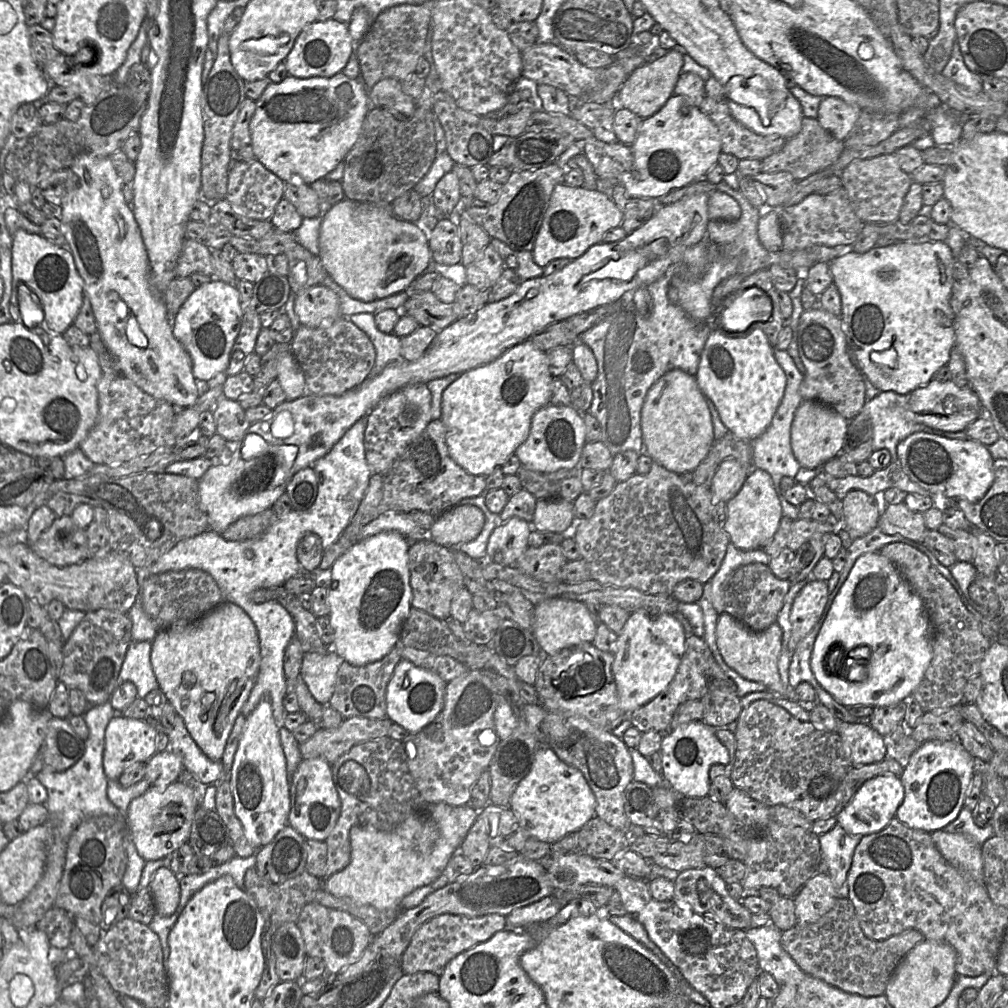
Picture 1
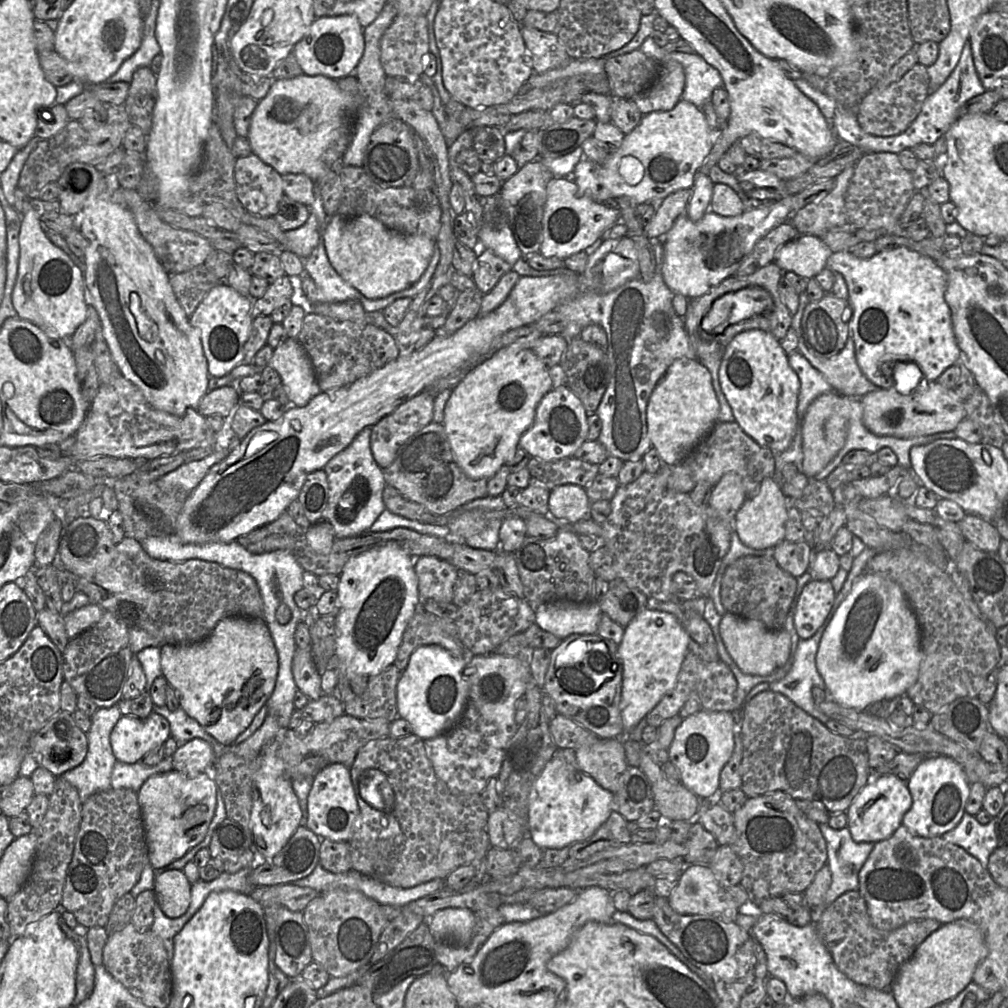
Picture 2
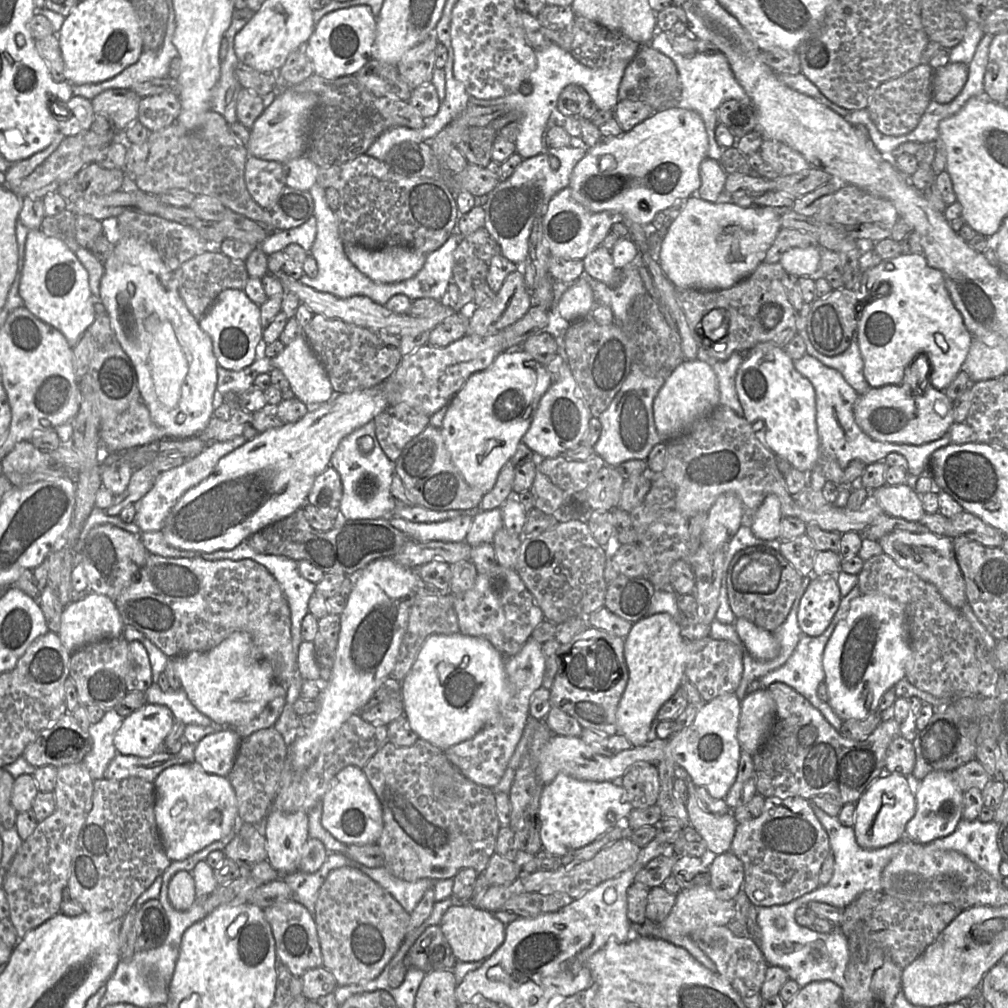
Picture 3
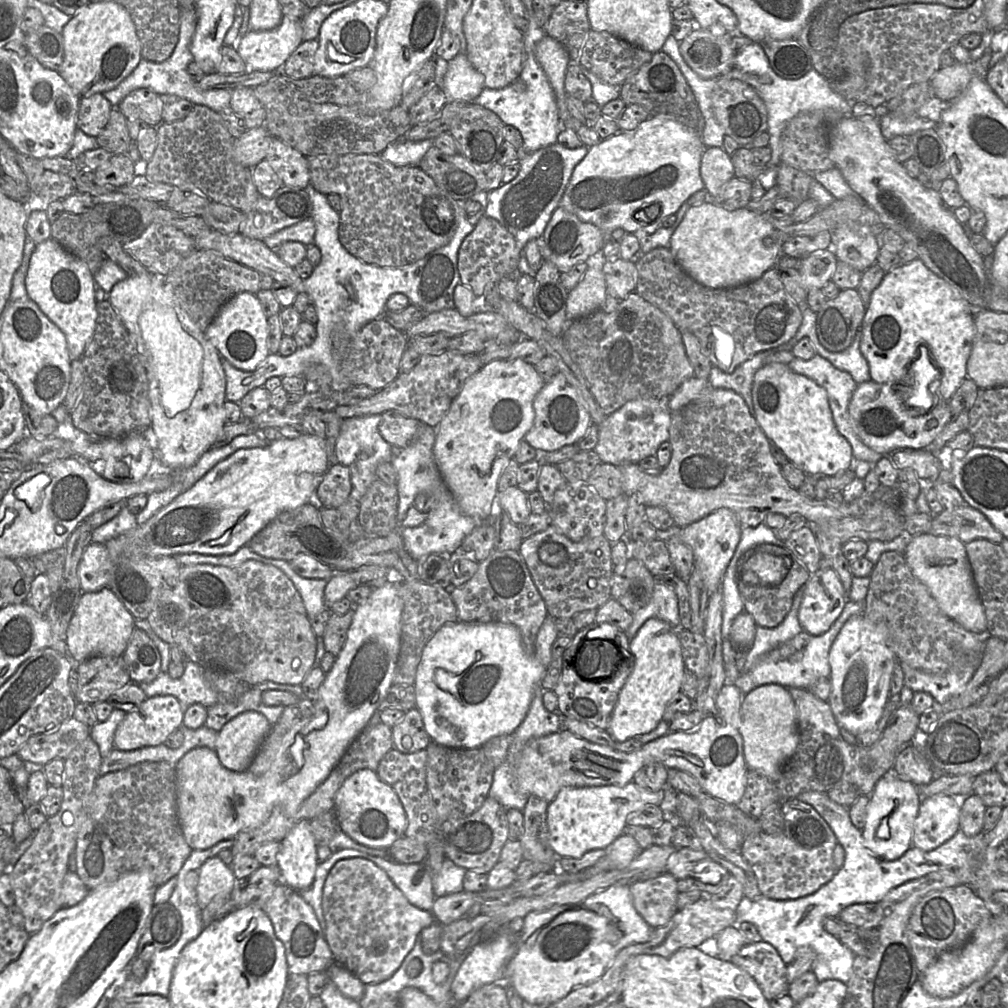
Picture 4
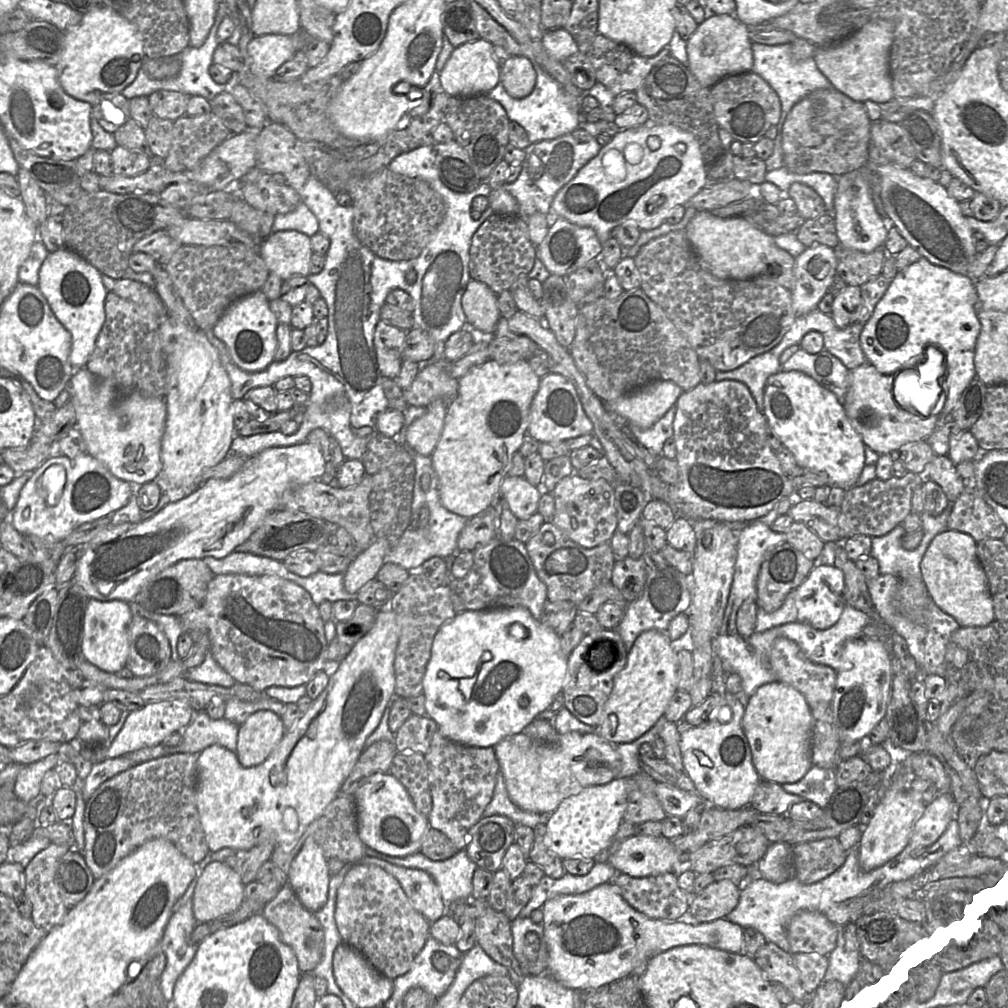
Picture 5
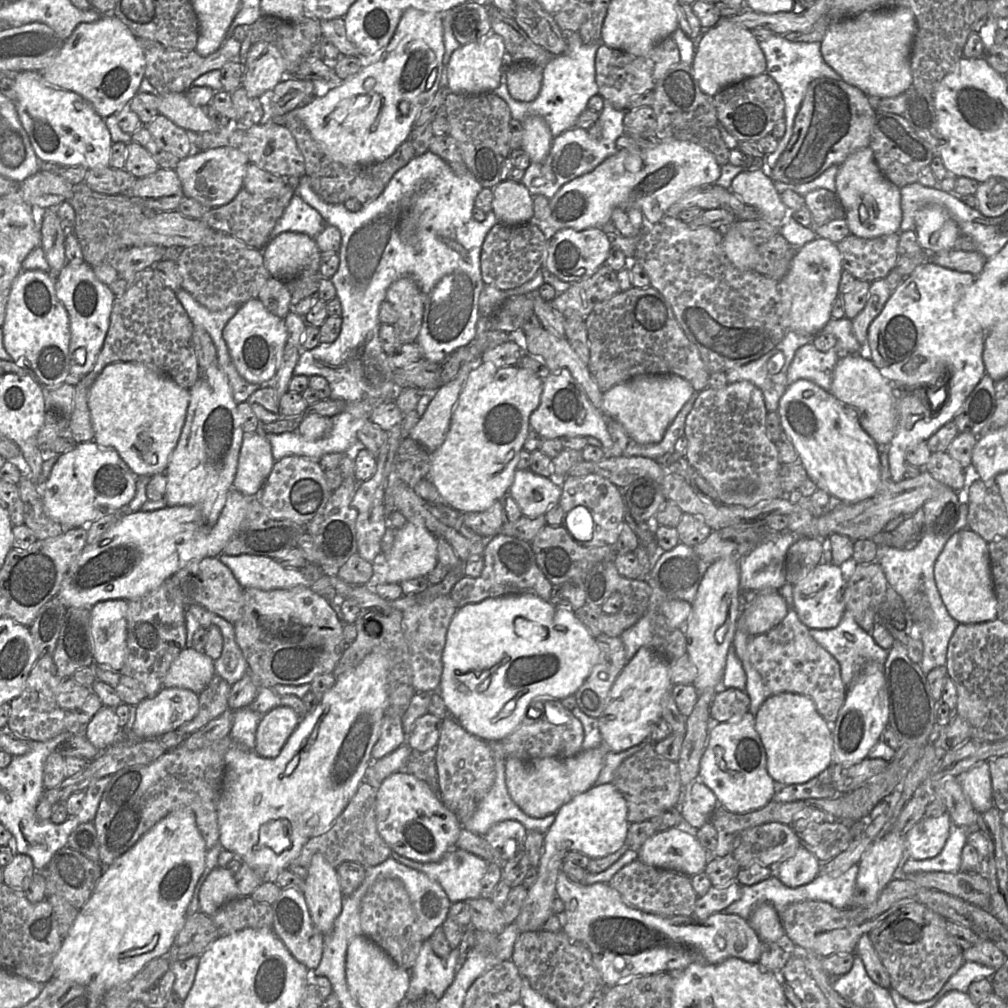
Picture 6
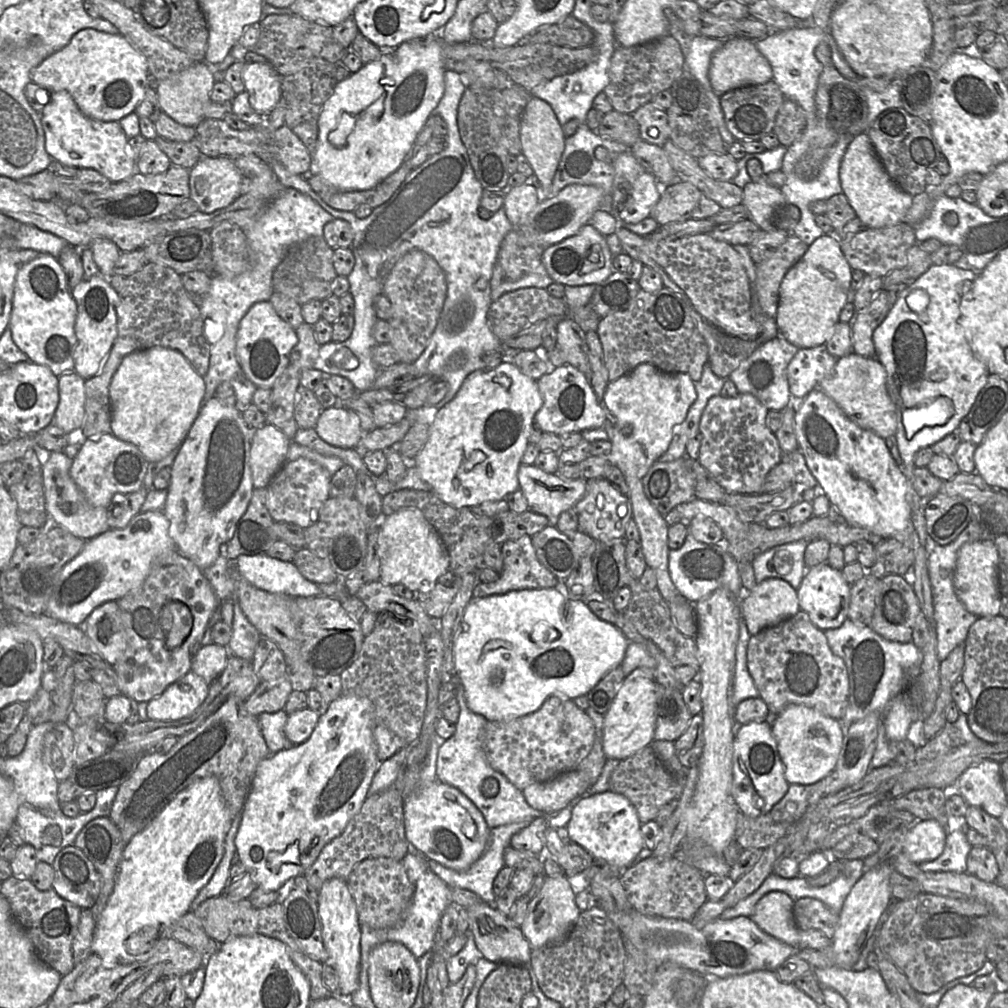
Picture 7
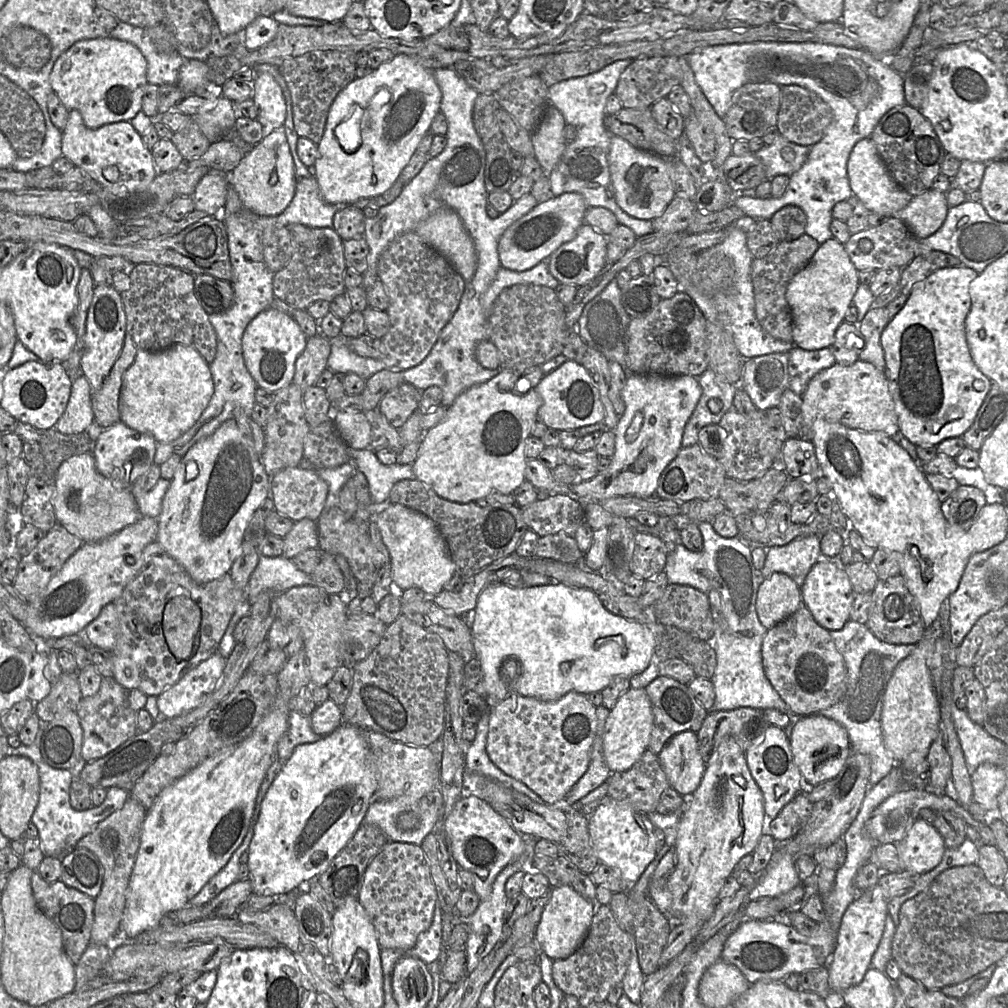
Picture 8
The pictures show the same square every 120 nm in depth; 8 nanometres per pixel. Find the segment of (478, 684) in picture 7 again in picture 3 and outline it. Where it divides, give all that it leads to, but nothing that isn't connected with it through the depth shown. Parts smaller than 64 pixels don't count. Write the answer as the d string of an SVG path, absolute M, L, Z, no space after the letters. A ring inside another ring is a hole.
M460 632L427 638L411 670L401 681L403 715L412 730L443 751L472 738L509 701L504 664L505 656L486 639Z

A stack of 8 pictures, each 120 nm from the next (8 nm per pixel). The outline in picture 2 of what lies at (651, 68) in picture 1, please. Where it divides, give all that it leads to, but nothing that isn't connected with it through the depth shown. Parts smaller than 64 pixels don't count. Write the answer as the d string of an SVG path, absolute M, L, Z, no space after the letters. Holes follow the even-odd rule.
M674 60L661 62L655 82L632 100L643 115L654 111L671 110L681 100L684 86L683 66Z

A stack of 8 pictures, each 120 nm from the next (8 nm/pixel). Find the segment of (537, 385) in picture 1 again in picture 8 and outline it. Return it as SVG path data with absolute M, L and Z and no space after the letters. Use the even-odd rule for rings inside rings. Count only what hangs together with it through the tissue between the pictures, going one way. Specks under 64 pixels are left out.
M507 367L489 381L475 385L460 394L447 408L444 418L427 430L422 438L413 472L441 498L457 503L475 502L492 493L512 494L525 480L526 441L537 418L542 400L534 388L525 393L517 389L518 377Z

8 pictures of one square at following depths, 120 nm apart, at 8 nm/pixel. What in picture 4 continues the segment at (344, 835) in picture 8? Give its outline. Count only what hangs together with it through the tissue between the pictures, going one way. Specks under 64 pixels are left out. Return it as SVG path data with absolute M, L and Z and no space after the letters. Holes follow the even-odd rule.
M393 578L383 586L374 588L370 596L363 603L354 605L354 616L347 632L345 644L336 657L333 667L326 674L324 682L319 689L317 699L315 700L315 702L313 701L314 708L312 714L308 717L303 717L282 737L276 750L275 758L269 770L263 775L257 776L252 774L248 770L235 772L225 768L221 764L216 751L208 747L192 749L175 764L178 819L183 836L192 850L206 850L220 841L226 839L234 839L243 830L253 829L260 826L269 818L275 807L280 807L288 816L294 816L301 803L308 796L310 796L315 791L315 789L329 776L333 768L337 765L337 763L344 755L351 742L365 729L365 727L367 727L378 706L383 701L383 699L387 695L389 688L393 684L395 667L400 652L401 616L403 607L404 602L399 594L399 578Z

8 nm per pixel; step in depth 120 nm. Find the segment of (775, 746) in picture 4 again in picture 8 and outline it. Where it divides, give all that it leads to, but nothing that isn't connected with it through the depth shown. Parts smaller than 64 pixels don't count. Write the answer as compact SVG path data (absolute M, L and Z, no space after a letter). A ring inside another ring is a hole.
M818 713L796 719L784 731L790 742L795 764L805 783L811 787L825 781L834 780L852 752L845 728Z

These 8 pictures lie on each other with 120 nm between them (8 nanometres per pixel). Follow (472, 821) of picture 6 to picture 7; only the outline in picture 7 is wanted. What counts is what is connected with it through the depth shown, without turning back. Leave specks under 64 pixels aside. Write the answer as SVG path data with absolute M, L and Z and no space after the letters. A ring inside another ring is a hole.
M458 682L455 699L460 712L454 734L438 748L436 761L436 778L449 786L459 789L481 811L490 829L521 821L532 821L545 817L547 826L554 829L565 828L571 819L571 810L576 800L556 814L546 814L532 808L521 790L514 786L502 773L495 770L487 761L483 749L483 731L487 720L480 714L472 712L466 701L463 687Z

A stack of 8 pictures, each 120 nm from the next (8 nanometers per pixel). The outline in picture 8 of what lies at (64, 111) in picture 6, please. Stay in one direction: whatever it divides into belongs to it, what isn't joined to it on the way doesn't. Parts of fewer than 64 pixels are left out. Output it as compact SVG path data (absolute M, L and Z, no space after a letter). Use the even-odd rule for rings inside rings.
M77 110L69 111L67 125L62 131L62 157L87 171L103 189L119 197L144 190L158 175L151 150L146 148L142 135L130 122L117 122L89 129Z

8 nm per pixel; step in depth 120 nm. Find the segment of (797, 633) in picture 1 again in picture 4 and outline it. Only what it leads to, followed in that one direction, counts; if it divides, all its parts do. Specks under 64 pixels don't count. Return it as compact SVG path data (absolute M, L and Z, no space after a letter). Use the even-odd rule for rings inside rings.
M833 568L817 569L805 583L798 620L811 635L825 633L840 616L846 603L846 592Z

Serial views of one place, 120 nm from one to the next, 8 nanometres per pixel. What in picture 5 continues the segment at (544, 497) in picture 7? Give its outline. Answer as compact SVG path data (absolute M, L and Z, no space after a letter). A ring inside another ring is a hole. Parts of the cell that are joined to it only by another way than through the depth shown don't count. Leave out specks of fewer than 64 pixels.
M507 476L503 479L500 492L509 504L509 507L518 520L528 519L533 514L539 513L538 503L542 493L547 493L542 489L542 481L538 487L531 485L523 476Z

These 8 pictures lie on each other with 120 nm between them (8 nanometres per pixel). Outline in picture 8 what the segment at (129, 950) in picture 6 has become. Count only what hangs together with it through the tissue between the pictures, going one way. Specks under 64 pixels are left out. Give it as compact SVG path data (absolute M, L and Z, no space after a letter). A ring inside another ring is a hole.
M278 700L253 733L234 748L215 755L164 788L147 810L140 846L126 892L126 904L120 934L139 940L144 934L160 928L160 920L169 911L185 905L229 861L252 825L256 799L269 767L277 759L277 744L288 730L289 702Z

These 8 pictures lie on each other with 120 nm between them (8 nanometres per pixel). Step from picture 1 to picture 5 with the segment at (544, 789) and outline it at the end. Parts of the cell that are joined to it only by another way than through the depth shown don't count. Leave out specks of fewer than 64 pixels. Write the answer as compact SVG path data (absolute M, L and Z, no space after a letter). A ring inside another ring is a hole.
M633 776L615 778L604 784L584 788L564 799L549 815L546 824L545 844L549 851L562 860L567 858L598 858L612 844L628 805L629 793L634 788ZM657 783L655 795L668 816L677 816L683 819L690 809L701 808L703 810L701 796L666 784Z

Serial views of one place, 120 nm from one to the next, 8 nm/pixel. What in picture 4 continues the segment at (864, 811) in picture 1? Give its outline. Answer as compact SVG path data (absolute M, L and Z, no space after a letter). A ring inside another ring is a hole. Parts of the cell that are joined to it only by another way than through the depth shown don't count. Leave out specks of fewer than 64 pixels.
M881 777L869 799L866 823L862 830L864 846L880 859L896 860L912 846L914 822L918 816L921 795L911 781Z

